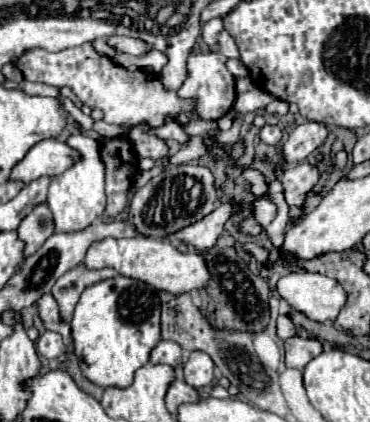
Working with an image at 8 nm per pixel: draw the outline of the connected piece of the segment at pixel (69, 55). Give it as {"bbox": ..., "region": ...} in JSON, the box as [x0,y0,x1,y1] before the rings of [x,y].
{"bbox":[16,43,220,159],"region":[[[92,43],[64,49],[60,53],[50,53],[44,49],[30,49],[16,61],[16,67],[24,73],[26,81],[40,81],[40,83],[54,85],[54,87],[70,87],[84,105],[88,105],[90,109],[94,107],[102,109],[106,123],[114,123],[120,127],[132,129],[142,123],[150,127],[162,127],[166,123],[166,117],[172,117],[174,121],[178,121],[180,115],[186,115],[188,121],[180,123],[182,131],[188,137],[196,137],[196,135],[202,137],[212,159],[220,157],[216,155],[218,145],[214,137],[210,137],[210,131],[216,131],[218,123],[198,117],[194,99],[178,97],[176,91],[168,91],[158,77],[148,75],[142,69],[128,71],[116,65],[112,59],[96,53]]]}

